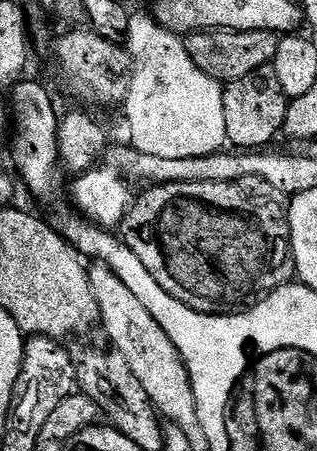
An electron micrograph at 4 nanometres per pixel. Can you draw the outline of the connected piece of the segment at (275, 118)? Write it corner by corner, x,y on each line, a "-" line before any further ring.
273,65
256,68
256,72
240,76
240,80
225,83
222,95
226,141
231,147
238,146
234,148
242,152
254,152
259,148
269,147
266,145
277,134
283,133
288,99
284,88
280,88
280,80
276,77

